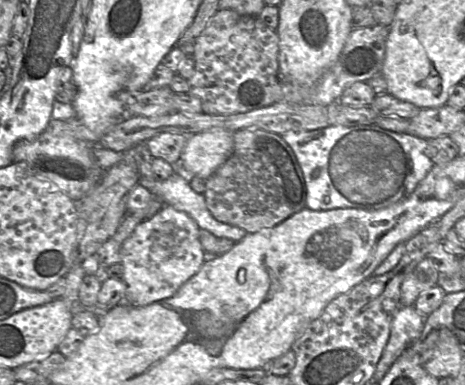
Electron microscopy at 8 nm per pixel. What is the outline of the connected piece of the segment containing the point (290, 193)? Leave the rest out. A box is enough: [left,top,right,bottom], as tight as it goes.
[204,129,307,234]

